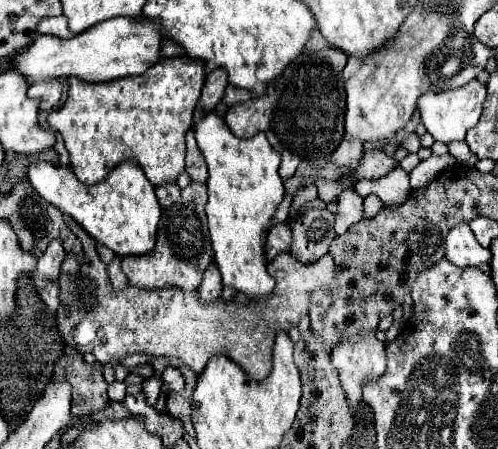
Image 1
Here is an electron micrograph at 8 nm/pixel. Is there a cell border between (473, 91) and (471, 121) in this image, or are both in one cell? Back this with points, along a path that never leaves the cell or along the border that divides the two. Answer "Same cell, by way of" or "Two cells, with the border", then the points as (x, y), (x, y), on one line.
Same cell, by way of (466, 115)

